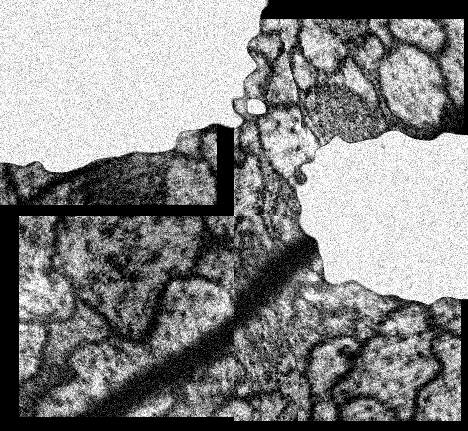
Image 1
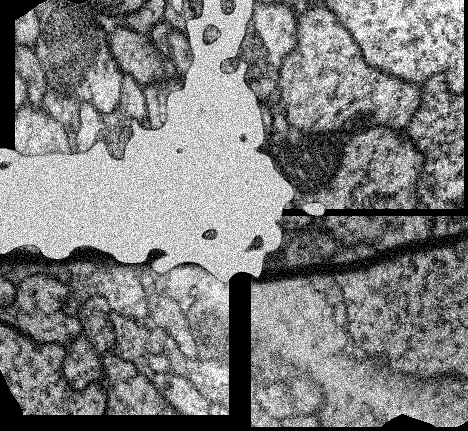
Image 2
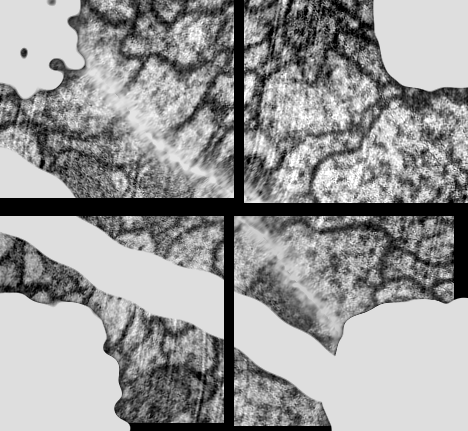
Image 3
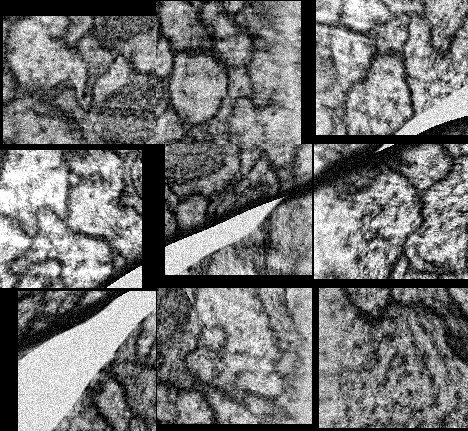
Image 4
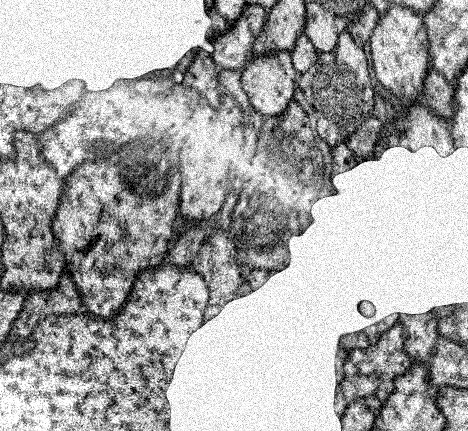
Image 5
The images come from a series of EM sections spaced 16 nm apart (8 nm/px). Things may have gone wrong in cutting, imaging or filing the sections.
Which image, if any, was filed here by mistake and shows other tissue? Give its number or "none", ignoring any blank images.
none

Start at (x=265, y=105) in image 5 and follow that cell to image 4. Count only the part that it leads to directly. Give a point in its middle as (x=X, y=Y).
(x=198, y=82)

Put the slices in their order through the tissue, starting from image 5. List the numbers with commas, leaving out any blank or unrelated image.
5, 2, 4, 1, 3

